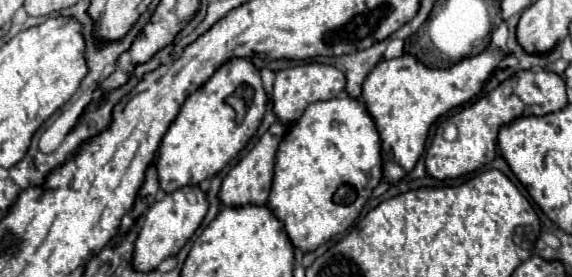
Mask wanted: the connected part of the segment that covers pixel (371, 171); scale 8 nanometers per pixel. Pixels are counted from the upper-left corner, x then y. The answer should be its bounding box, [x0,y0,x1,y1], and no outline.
[266,96,382,254]

